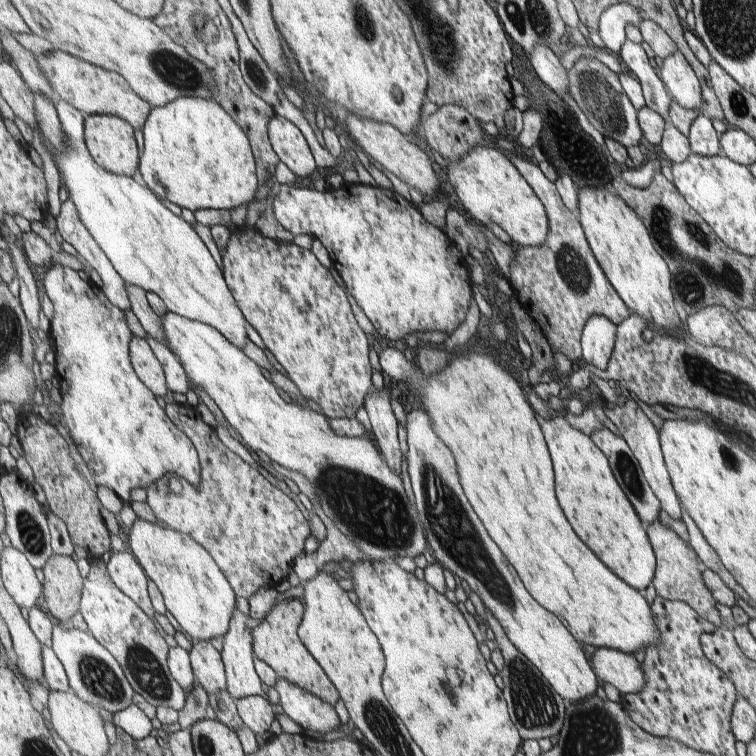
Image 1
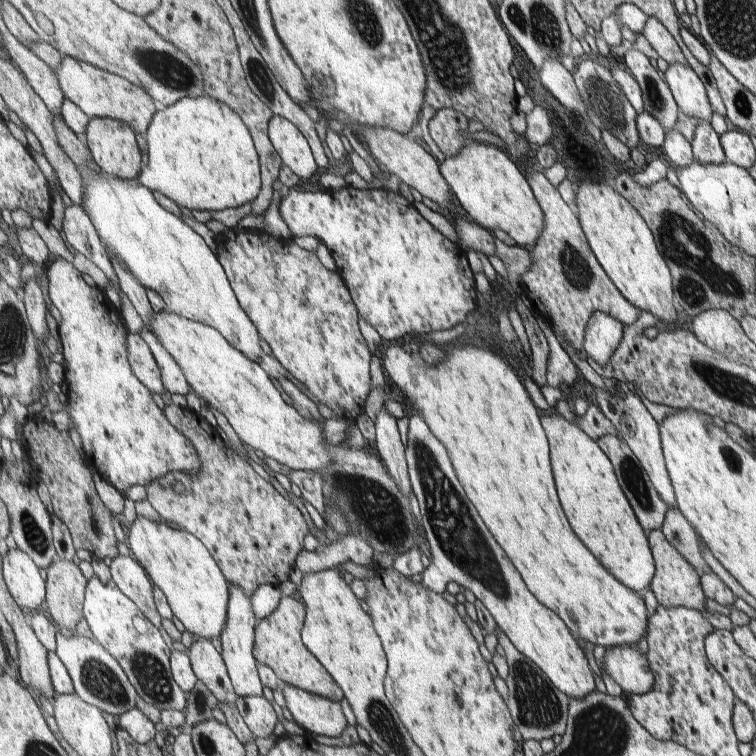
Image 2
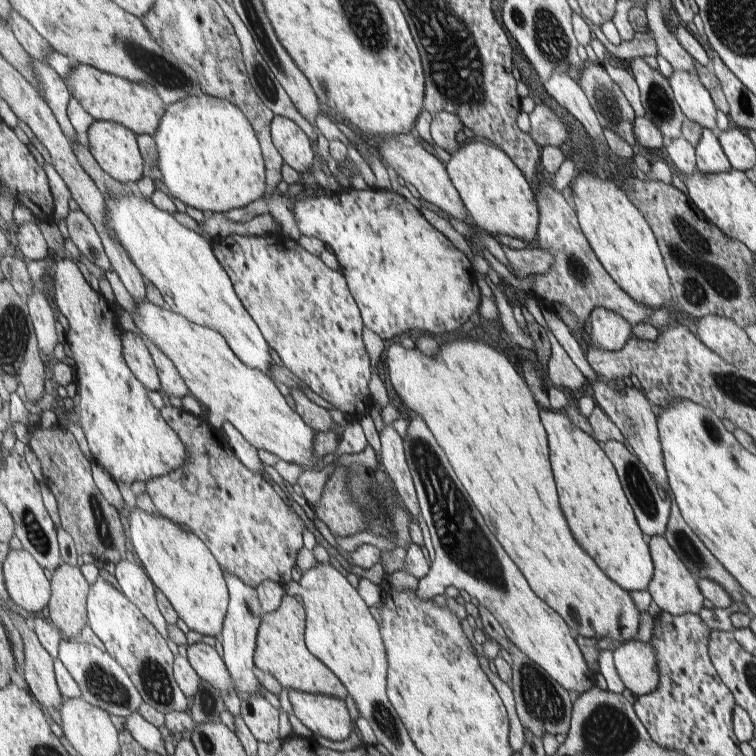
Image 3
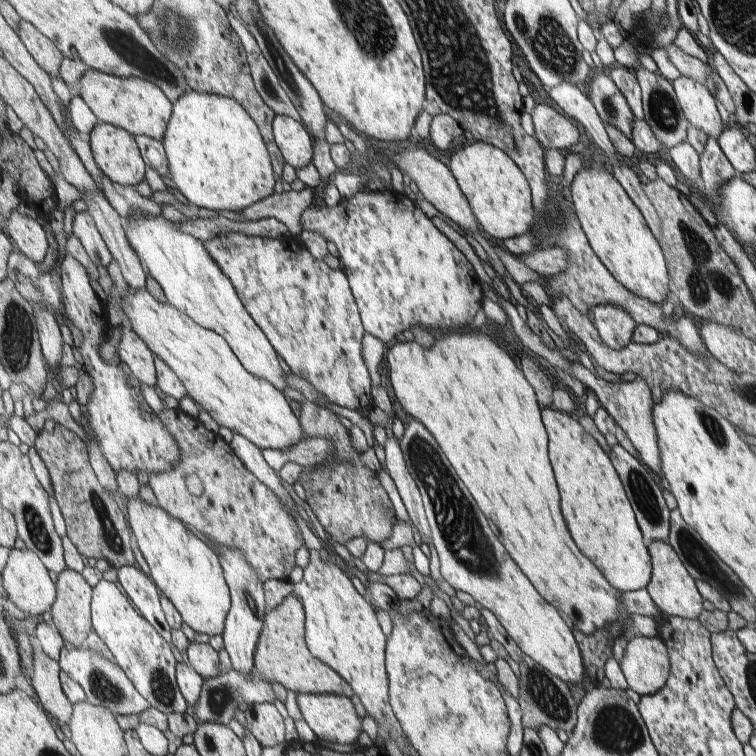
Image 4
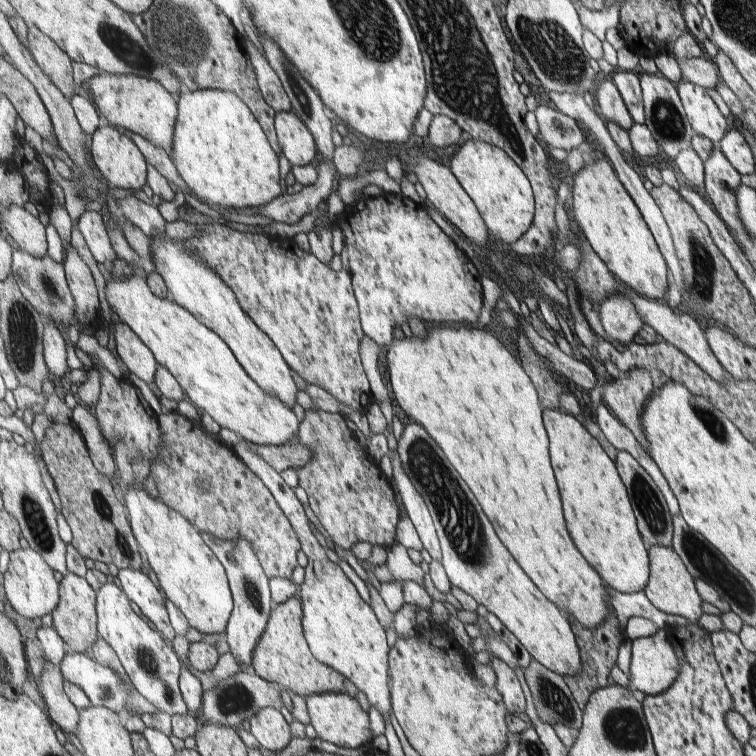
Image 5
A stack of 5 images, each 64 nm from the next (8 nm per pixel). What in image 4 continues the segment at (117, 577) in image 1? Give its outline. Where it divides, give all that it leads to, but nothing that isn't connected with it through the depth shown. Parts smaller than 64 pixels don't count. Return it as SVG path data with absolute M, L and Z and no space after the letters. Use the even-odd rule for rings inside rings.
M125 564L118 569L118 582L138 612L154 625L163 638L168 639L172 627L163 612L161 593L152 578L141 568Z

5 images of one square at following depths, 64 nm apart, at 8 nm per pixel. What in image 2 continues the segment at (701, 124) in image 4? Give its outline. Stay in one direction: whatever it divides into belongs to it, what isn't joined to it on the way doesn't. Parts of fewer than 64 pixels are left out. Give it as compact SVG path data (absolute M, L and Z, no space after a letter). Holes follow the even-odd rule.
M675 63L669 66L664 77L673 91L679 110L685 116L709 123L713 113L712 108L703 83L697 78L692 68L687 64Z

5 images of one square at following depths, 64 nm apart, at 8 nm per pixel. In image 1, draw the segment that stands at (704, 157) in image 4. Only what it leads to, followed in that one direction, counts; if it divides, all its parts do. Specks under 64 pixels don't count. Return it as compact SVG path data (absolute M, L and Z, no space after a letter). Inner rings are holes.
M699 113L688 130L690 152L700 157L712 157L721 154L718 138L713 131L711 121L707 116Z

